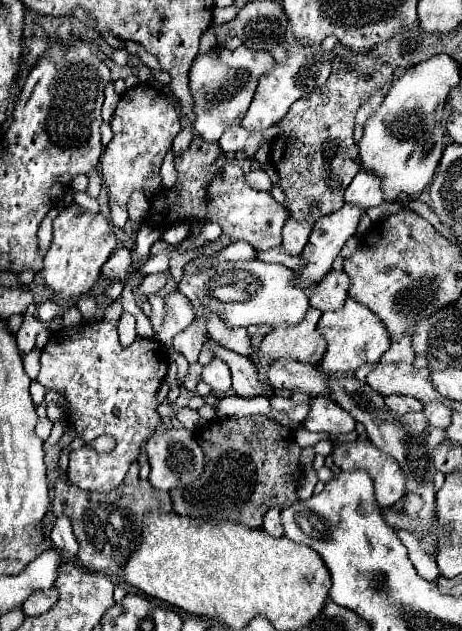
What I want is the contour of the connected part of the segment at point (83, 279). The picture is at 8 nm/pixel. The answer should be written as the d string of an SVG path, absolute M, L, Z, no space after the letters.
M72 202L54 218L54 238L44 256L44 268L40 272L42 280L48 288L64 298L88 294L88 290L92 290L92 286L98 282L100 268L110 258L114 248L116 236L112 232L112 224L102 214L90 214Z

